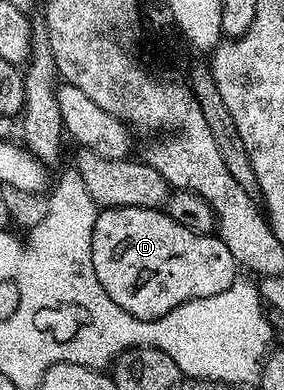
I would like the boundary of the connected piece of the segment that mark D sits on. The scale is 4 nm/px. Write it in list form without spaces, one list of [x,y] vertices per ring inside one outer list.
[[[105,208],[97,211],[94,238],[92,239],[92,261],[94,262],[94,274],[98,274],[98,282],[102,282],[102,290],[106,290],[106,294],[110,294],[110,298],[114,298],[114,302],[118,302],[118,306],[122,306],[122,310],[126,310],[126,314],[134,314],[134,318],[143,320],[162,318],[166,314],[170,314],[170,310],[185,304],[187,300],[210,298],[210,294],[222,294],[222,290],[226,290],[226,286],[230,286],[238,278],[238,265],[234,254],[230,254],[226,242],[222,242],[219,235],[194,234],[194,230],[186,230],[186,226],[178,226],[178,222],[174,222],[168,217],[167,211],[155,208]]]

